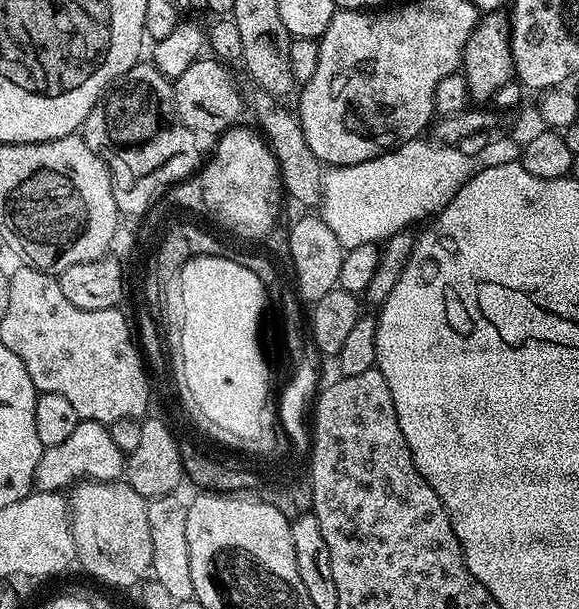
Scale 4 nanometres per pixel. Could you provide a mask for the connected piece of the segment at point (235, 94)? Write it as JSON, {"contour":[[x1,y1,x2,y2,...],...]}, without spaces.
{"contour":[[202,56,182,76,172,82,172,98,176,102,176,116,184,126,195,130,197,135,220,136,229,127,235,127,241,120,240,113,246,106,246,98,240,95,240,86,229,67,215,56]]}

